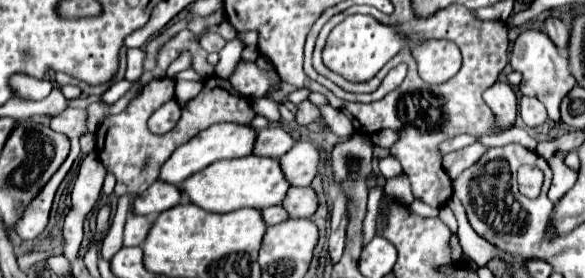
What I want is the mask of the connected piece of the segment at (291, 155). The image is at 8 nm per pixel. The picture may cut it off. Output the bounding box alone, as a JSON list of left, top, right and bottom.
[279,141,319,187]

